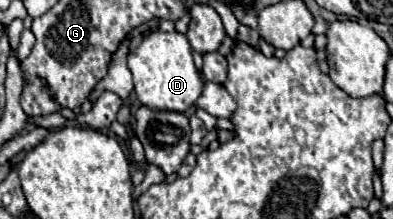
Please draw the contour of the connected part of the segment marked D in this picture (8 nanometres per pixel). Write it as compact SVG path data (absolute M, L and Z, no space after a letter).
M153 31L151 35L147 35L141 45L129 55L127 67L133 75L137 99L151 109L183 113L191 105L195 105L195 101L199 99L199 91L203 89L203 79L199 77L193 63L191 45L187 37L177 31Z

